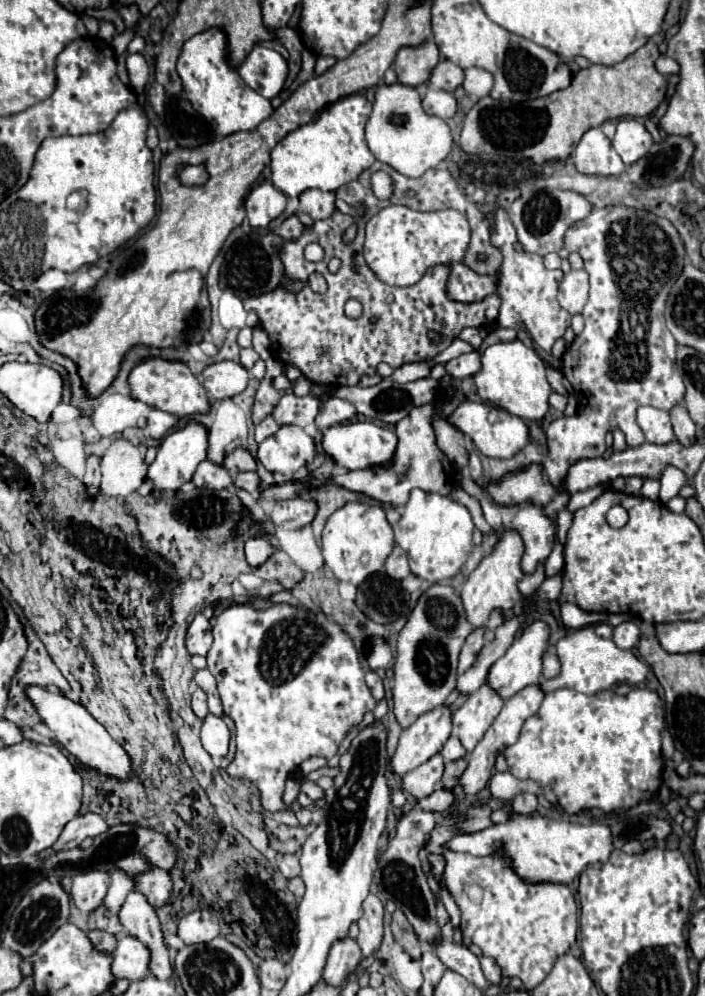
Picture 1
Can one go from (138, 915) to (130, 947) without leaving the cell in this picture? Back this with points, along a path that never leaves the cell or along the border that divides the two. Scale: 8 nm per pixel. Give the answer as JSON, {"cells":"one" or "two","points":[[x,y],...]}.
{"cells":"two","points":[[125,933],[133,938],[137,938],[137,940],[140,940],[147,946],[148,953],[150,953],[148,963],[150,975]]}

